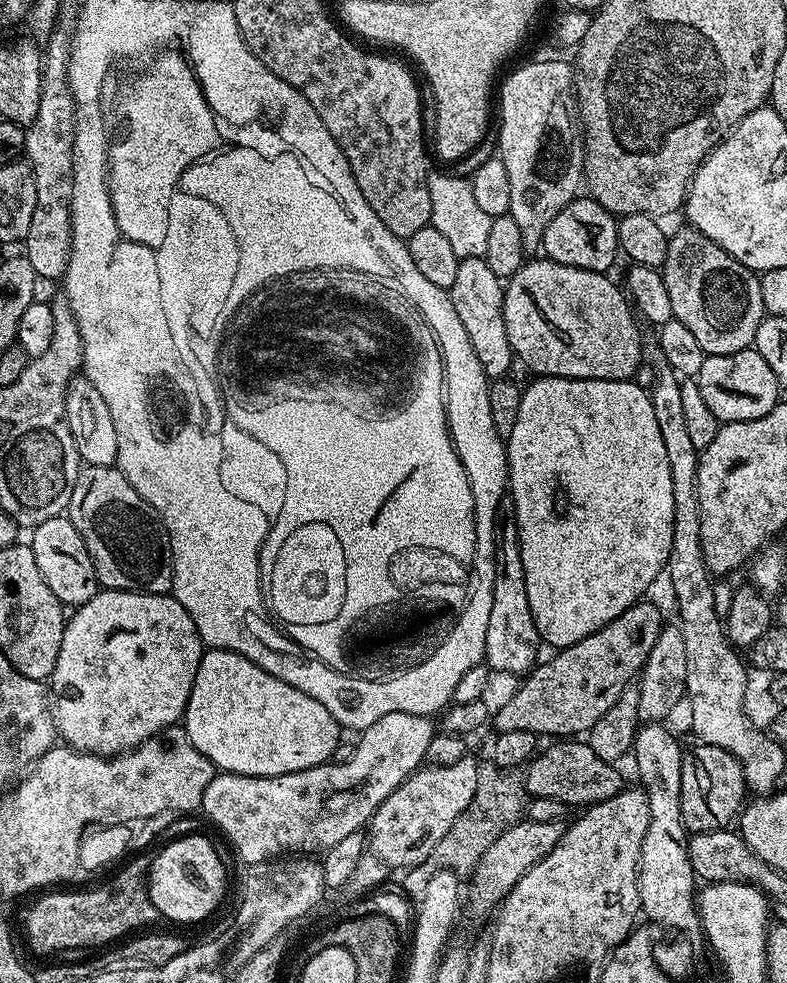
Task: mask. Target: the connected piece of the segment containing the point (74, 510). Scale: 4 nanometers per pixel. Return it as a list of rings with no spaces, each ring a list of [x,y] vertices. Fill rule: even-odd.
[[[84,466],[81,467],[78,478],[74,482],[74,490],[70,494],[70,502],[66,509],[66,515],[71,520],[73,526],[78,530],[78,534],[82,534],[82,542],[86,542],[86,550],[90,550],[92,561],[94,562],[94,570],[96,571],[96,579],[99,587],[104,590],[115,590],[117,592],[155,592],[157,594],[168,594],[172,591],[172,544],[168,541],[168,532],[164,528],[164,524],[160,520],[160,515],[154,510],[154,506],[150,506],[142,498],[142,494],[138,494],[138,490],[134,490],[134,486],[130,486],[128,479],[120,473],[119,467],[113,466]]]

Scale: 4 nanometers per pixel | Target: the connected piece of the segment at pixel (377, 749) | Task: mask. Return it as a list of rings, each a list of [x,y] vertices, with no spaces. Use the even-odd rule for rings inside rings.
[[[399,712],[398,714],[386,714],[382,718],[378,718],[378,722],[374,722],[374,726],[363,729],[359,733],[360,740],[355,741],[356,749],[354,750],[354,758],[350,758],[350,762],[342,762],[341,764],[326,763],[319,764],[313,768],[306,770],[298,770],[297,772],[287,772],[281,776],[243,776],[242,774],[234,774],[233,772],[220,772],[210,782],[210,786],[206,786],[204,791],[204,803],[202,812],[205,812],[222,831],[228,835],[228,840],[232,843],[232,848],[238,855],[244,859],[245,865],[260,864],[269,858],[280,858],[285,854],[316,854],[321,850],[327,850],[335,846],[338,842],[342,842],[342,838],[350,838],[350,834],[360,832],[372,819],[372,815],[378,810],[378,806],[384,799],[403,782],[405,778],[411,776],[417,768],[425,763],[427,754],[427,746],[430,745],[431,739],[438,733],[436,727],[432,725],[433,721],[426,716],[418,714],[406,714]]]

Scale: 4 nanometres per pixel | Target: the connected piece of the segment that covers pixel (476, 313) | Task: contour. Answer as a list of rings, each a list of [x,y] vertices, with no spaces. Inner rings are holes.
[[[483,256],[466,258],[458,266],[454,286],[450,289],[452,305],[466,329],[466,335],[478,354],[478,363],[486,370],[489,381],[502,380],[509,375],[514,365],[514,353],[510,338],[506,338],[506,318],[504,317],[504,284],[501,277],[490,270]]]

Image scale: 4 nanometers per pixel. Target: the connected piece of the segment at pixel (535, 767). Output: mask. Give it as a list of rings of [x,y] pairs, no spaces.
[[[560,738],[549,744],[552,745],[545,752],[537,751],[526,765],[528,773],[522,776],[522,783],[529,797],[554,798],[565,806],[591,806],[606,798],[614,798],[614,794],[626,786],[626,780],[618,770],[620,768],[598,758],[583,739]]]

